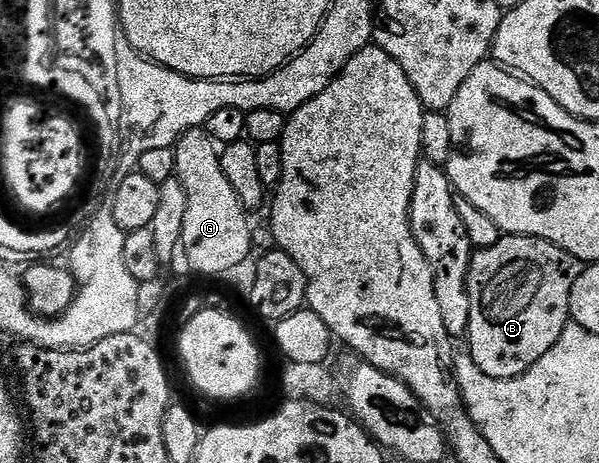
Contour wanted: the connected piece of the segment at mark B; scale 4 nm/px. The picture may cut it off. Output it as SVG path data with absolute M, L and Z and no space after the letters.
M505 234L499 242L495 242L495 246L474 251L467 282L471 298L467 351L475 366L491 378L515 378L531 370L531 366L535 366L535 362L539 362L539 358L543 358L555 342L559 342L559 334L563 334L571 322L569 303L578 271L578 261L571 254L537 236Z

